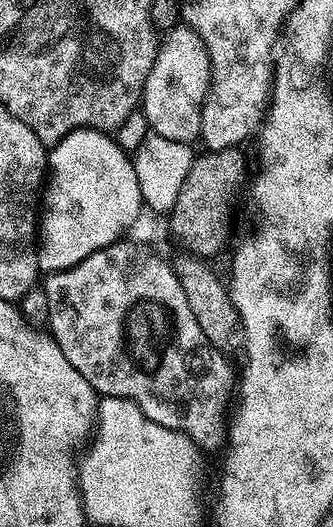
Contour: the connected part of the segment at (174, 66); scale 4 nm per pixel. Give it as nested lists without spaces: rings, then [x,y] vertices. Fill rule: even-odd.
[[[176,24],[165,38],[144,85],[141,113],[144,113],[149,123],[148,128],[152,132],[166,137],[169,141],[189,145],[201,136],[202,107],[212,83],[210,55],[202,39],[188,24]]]

